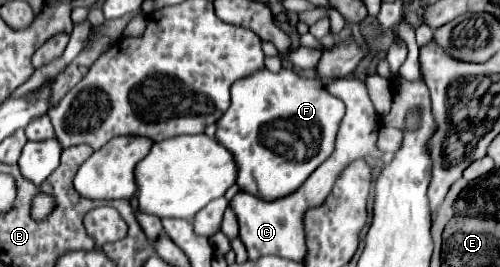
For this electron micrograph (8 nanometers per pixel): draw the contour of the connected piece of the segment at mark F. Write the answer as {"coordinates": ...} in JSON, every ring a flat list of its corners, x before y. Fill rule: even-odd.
{"coordinates":[[262,67,232,85,232,105,218,121,216,141,234,153,238,187,264,201,276,201,294,193,330,157,342,117,342,101,328,93,320,77,302,77,288,67,278,73]]}

